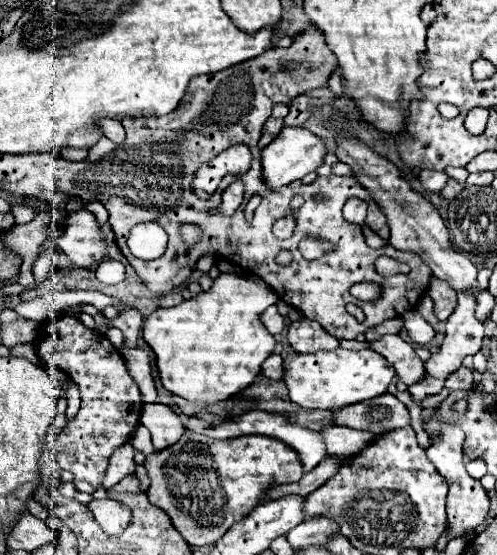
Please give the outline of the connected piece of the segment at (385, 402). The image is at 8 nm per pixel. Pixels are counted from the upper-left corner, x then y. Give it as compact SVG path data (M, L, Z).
M384 393L366 403L354 403L350 407L334 409L336 425L346 425L352 429L368 429L376 435L382 431L392 431L410 425L408 407L398 401L396 395Z

